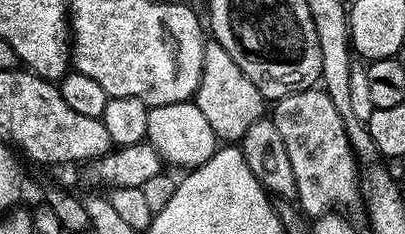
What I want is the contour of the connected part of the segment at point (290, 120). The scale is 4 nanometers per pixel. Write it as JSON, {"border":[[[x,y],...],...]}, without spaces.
{"border":[[[317,87],[305,92],[294,92],[273,105],[272,119],[276,130],[280,130],[280,138],[284,138],[284,150],[288,150],[288,158],[292,162],[292,174],[296,178],[296,204],[307,217],[317,218],[333,213],[335,210],[346,210],[349,204],[358,204],[360,200],[360,165],[348,142],[348,134],[344,130],[344,122],[340,122],[340,114],[326,93]]]}

